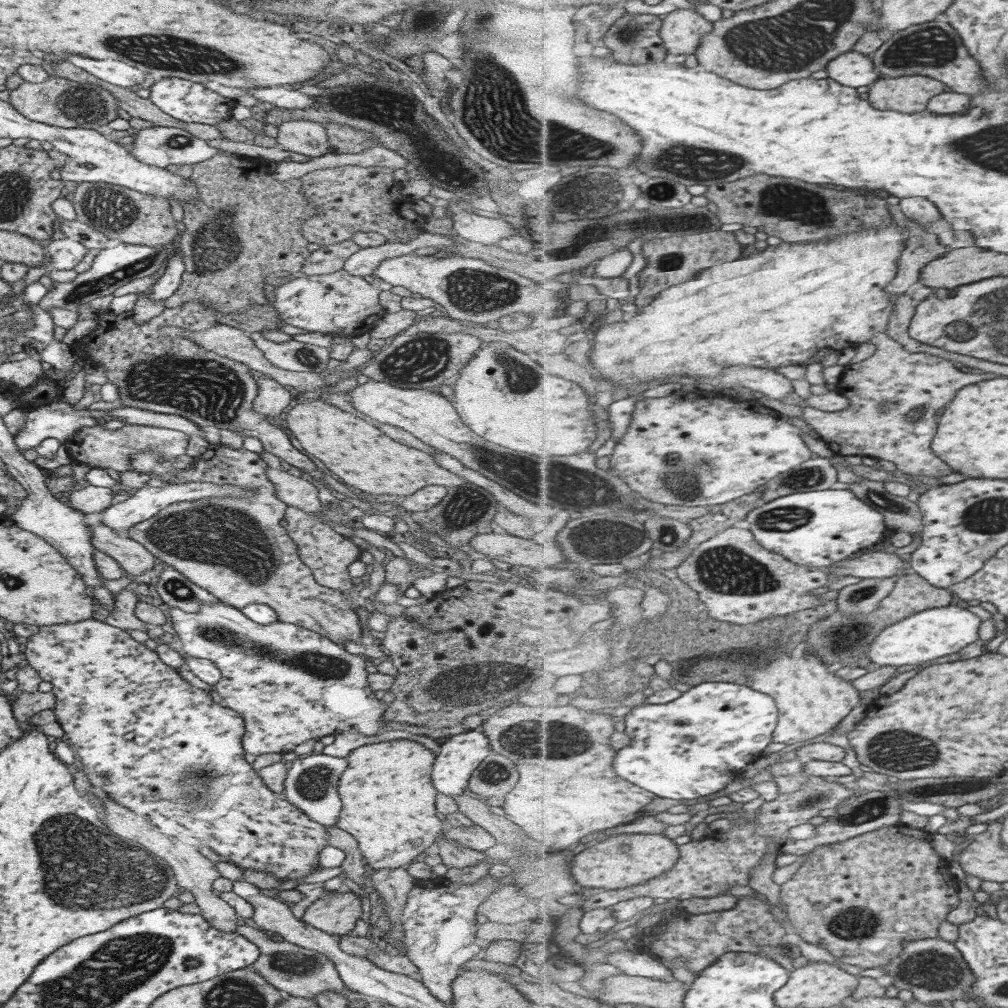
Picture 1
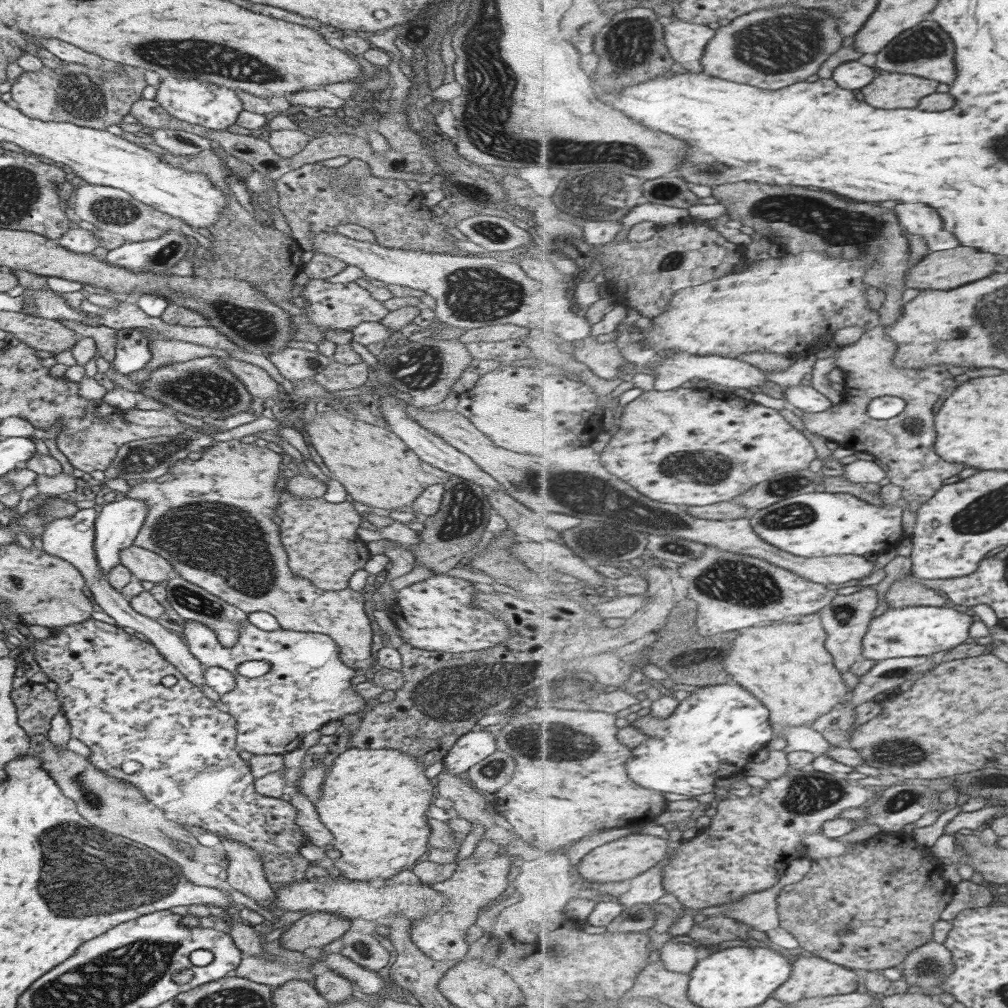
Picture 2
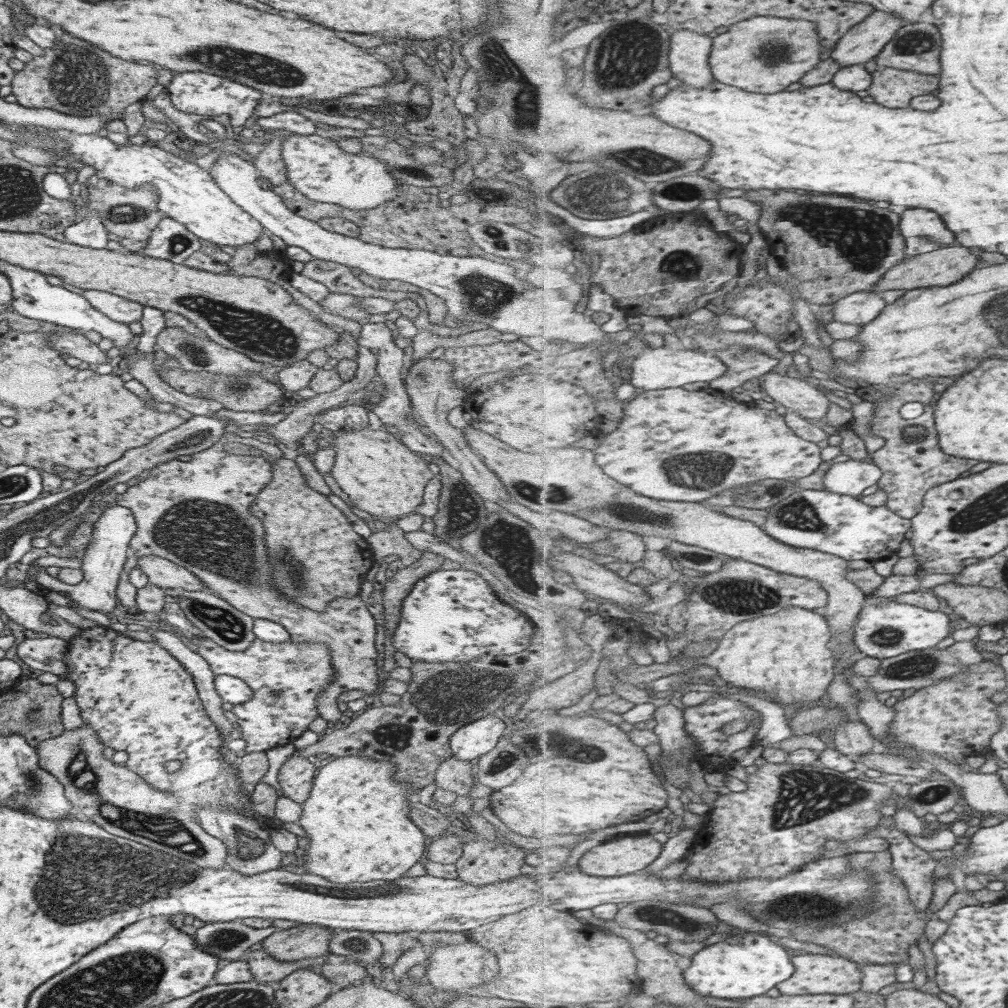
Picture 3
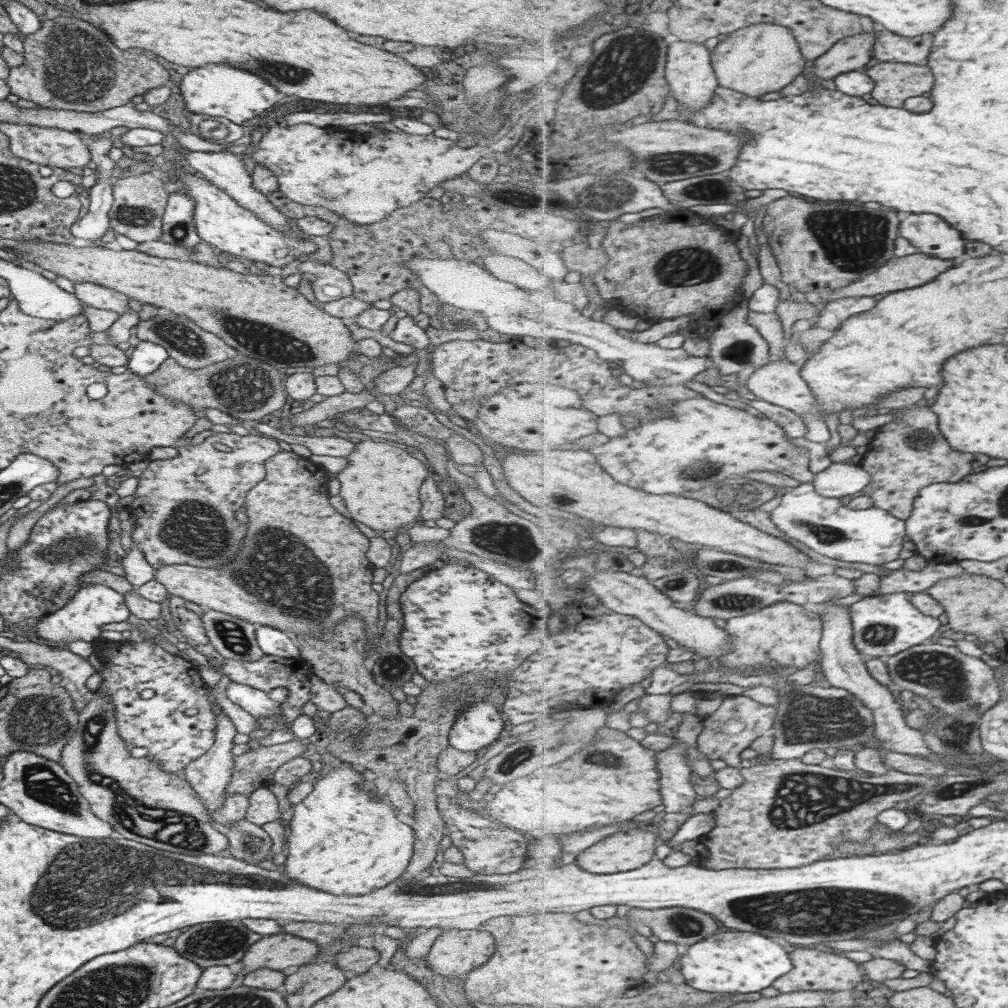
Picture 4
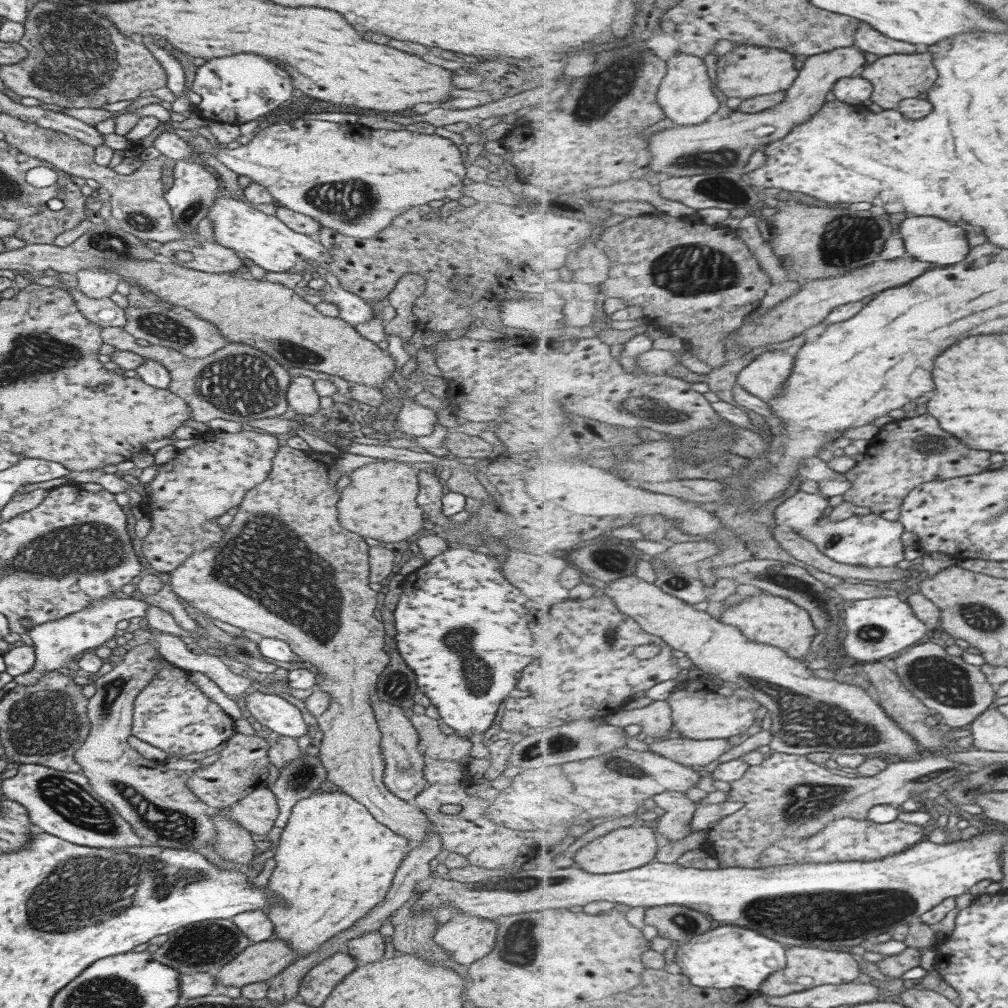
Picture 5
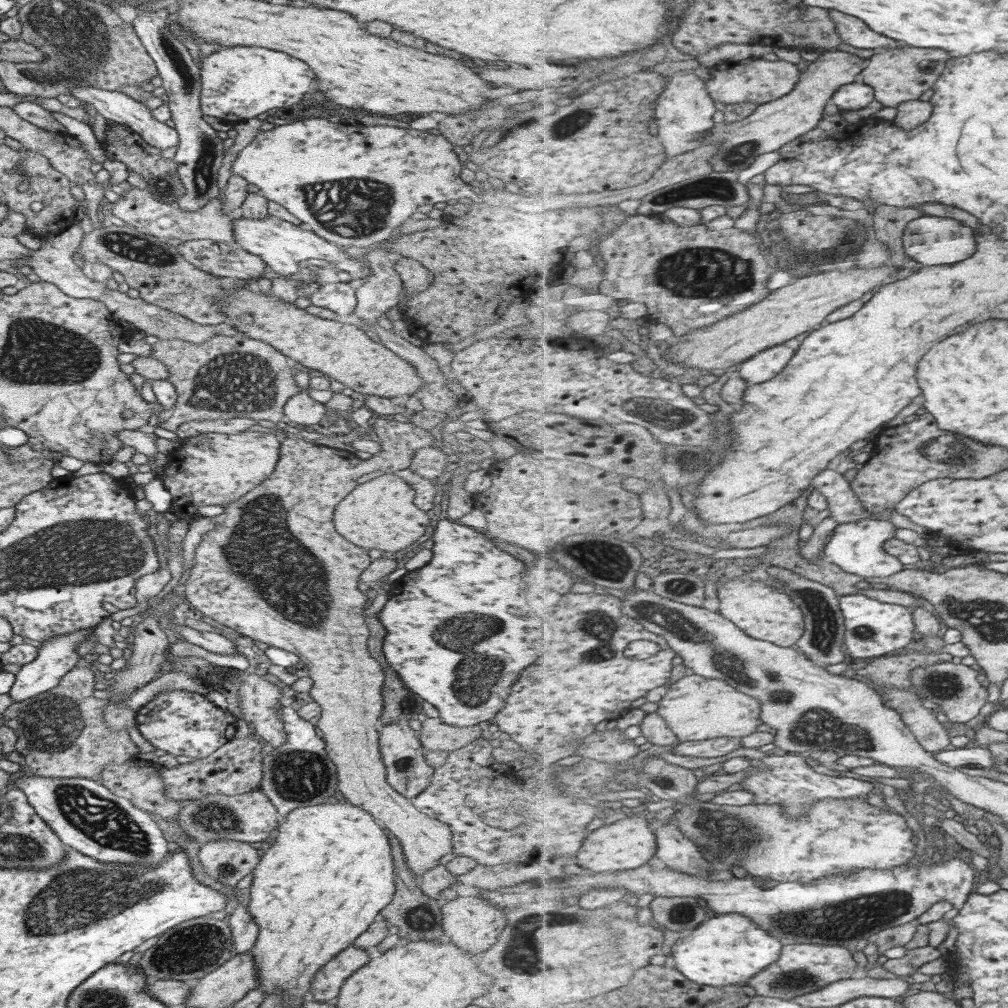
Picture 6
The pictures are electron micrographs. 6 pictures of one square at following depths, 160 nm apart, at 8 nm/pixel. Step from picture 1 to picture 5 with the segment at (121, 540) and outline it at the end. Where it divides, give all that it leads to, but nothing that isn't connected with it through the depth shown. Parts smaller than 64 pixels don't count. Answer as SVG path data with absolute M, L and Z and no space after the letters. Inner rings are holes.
M280 443L278 449L275 451L274 457L271 459L271 471L263 482L257 484L253 489L246 490L242 501L237 506L235 518L231 520L231 524L224 527L224 535L220 538L220 542L212 544L211 548L202 550L201 552L191 553L178 567L175 567L168 574L169 586L173 594L176 594L179 599L185 600L197 611L203 613L207 618L212 618L236 626L249 635L255 638L276 638L286 642L289 648L300 658L300 661L309 663L317 667L321 675L315 674L315 683L312 688L323 691L329 698L329 706L316 717L316 724L322 732L322 739L318 748L320 763L327 770L327 780L332 782L345 794L348 794L353 800L362 804L365 809L377 820L381 822L385 828L403 836L407 840L407 847L415 850L419 844L423 844L427 840L429 833L434 831L434 824L427 820L427 816L419 811L412 801L403 801L391 794L387 787L383 784L382 774L384 771L384 762L382 754L380 753L380 732L377 728L377 723L372 711L372 704L375 700L376 682L379 673L382 672L383 667L388 663L388 656L383 650L384 640L384 624L375 620L373 615L375 611L375 604L377 604L377 592L369 589L368 579L368 546L364 538L358 534L331 534L331 532L341 532L341 526L337 522L337 510L335 504L340 497L340 494L335 491L335 484L341 476L348 476L348 473L339 473L335 471L335 461L339 457L339 451L334 451L332 454L326 454L318 451L301 451L290 447L286 444ZM227 528L227 530L225 530ZM293 556L315 556L315 558L293 558ZM285 566L285 576L277 576ZM309 572L321 572L321 574L309 574ZM303 580L303 586L299 586ZM335 586L335 587L334 587ZM339 592L339 593L338 593Z

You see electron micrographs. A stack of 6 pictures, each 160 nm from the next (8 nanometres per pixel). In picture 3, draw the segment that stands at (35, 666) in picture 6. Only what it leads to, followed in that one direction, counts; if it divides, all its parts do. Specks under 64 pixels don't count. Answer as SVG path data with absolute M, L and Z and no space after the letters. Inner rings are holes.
M118 504L104 506L98 520L93 524L90 540L82 557L80 569L82 572L81 582L77 584L65 584L57 578L46 573L43 567L36 567L34 581L43 588L65 594L77 607L87 608L88 611L98 612L108 617L115 608L115 593L119 573L122 571L125 559L130 553L129 541L136 531L134 516L128 508Z

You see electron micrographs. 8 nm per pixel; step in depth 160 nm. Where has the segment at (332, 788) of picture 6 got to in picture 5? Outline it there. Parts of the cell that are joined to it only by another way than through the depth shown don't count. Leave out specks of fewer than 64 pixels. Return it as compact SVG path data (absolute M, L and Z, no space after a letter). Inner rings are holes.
M250 689L243 700L253 720L264 728L294 739L307 731L299 710L282 697ZM299 753L295 760L277 769L279 776L267 788L274 794L278 806L274 827L283 829L295 802L327 786L327 770L318 756L305 753Z

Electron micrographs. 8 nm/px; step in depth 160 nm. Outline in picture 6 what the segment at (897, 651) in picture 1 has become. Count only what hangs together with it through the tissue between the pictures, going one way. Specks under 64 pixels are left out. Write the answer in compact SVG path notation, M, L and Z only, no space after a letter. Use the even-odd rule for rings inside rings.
M851 594L841 597L840 607L846 618L845 642L852 658L885 657L893 650L901 650L915 641L917 633L913 609L895 603L879 602L867 595Z

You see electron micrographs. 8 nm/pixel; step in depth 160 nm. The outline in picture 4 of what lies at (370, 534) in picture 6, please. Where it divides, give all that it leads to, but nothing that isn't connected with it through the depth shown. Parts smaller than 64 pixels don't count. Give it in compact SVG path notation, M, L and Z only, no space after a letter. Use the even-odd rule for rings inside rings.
M369 438L355 443L345 460L347 466L336 474L336 478L341 485L338 495L341 496L351 520L357 520L372 530L396 531L399 526L419 517L418 490L428 474L426 463L419 455L403 446Z

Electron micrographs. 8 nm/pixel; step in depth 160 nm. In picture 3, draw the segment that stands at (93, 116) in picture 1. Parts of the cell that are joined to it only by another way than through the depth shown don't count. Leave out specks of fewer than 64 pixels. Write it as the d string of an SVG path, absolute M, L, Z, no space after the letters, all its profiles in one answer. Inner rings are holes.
M61 34L56 38L55 46L43 48L43 55L33 56L23 64L22 70L14 73L10 82L10 94L15 96L16 103L25 108L49 108L73 116L93 116L94 114L120 114L126 106L133 102L142 102L147 92L155 86L156 71L151 63L131 62L111 56L83 40L77 40L69 34Z

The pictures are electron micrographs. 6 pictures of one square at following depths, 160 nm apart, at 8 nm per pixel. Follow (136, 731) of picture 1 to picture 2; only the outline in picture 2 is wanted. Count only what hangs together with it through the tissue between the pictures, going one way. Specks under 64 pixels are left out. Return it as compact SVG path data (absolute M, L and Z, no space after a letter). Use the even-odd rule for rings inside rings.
M91 617L85 622L79 622L74 625L64 626L51 630L50 636L43 639L36 639L33 642L32 656L39 666L40 671L47 676L47 680L55 682L57 688L54 690L55 696L60 704L60 711L69 723L70 738L76 738L89 748L89 756L86 758L95 770L111 776L112 778L124 780L132 784L153 806L159 808L165 814L165 819L172 821L181 827L191 826L201 827L205 833L211 833L217 837L233 839L239 841L253 849L261 859L267 855L293 855L299 851L299 848L305 843L305 833L301 828L294 824L297 812L295 807L289 801L283 799L263 796L254 789L254 776L251 774L247 761L241 759L238 755L239 749L236 746L236 720L229 714L222 712L213 705L213 701L203 695L199 688L192 682L189 682L172 664L169 664L157 652L157 649L148 641L141 641L133 635L127 634L117 625L104 624L99 620L93 620ZM163 676L173 676L175 684L172 686L163 686L161 678ZM125 760L135 760L141 764L141 769L132 774L125 774L121 771L121 764Z

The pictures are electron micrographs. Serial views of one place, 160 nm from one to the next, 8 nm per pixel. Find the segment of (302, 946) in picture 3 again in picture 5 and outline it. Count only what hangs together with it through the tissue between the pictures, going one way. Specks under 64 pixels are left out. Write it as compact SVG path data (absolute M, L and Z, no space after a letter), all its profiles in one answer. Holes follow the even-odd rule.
M269 938L251 943L241 950L216 973L216 991L224 993L224 986L241 988L252 982L263 982L293 963L295 954L285 946L285 941Z

